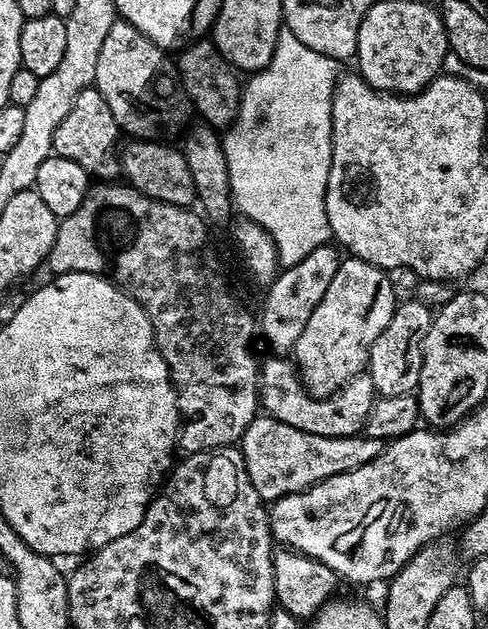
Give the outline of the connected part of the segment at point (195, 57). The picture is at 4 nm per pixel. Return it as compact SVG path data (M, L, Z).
M199 39L186 46L178 54L177 68L183 90L187 93L188 102L200 113L202 120L216 130L223 131L230 127L239 114L241 81L238 81L236 70L219 54L214 41Z

